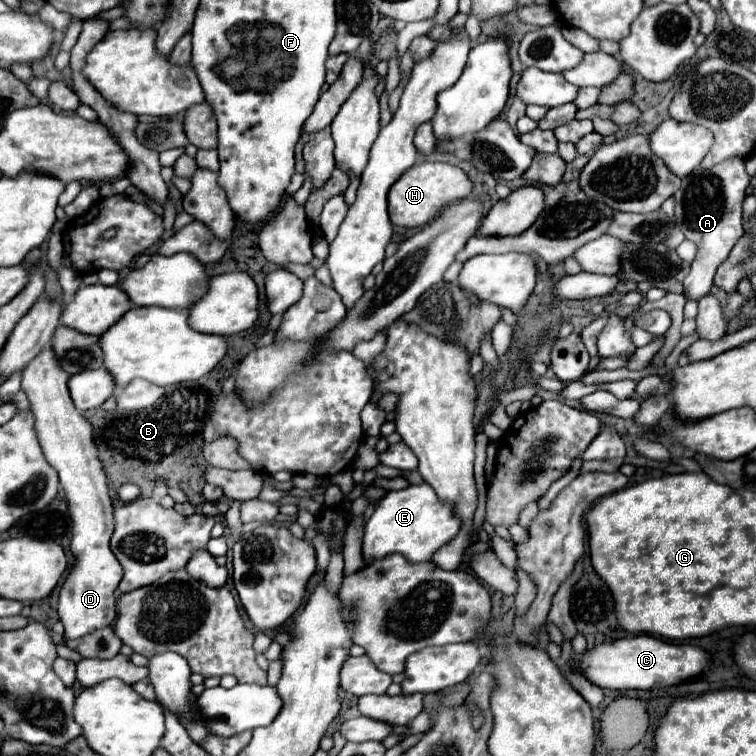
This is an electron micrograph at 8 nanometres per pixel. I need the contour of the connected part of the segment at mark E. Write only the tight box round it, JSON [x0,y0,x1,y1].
[361,483,461,563]

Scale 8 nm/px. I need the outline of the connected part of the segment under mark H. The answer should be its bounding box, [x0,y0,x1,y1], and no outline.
[387,161,471,227]

